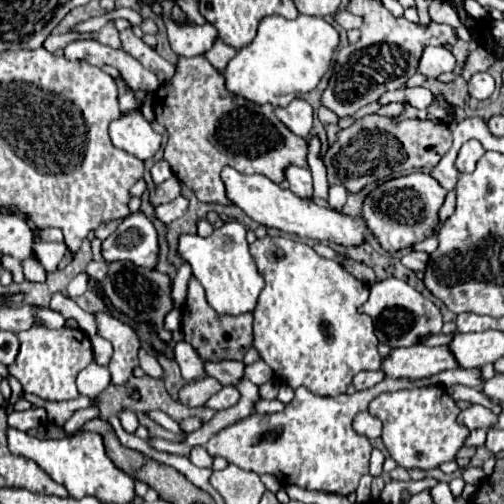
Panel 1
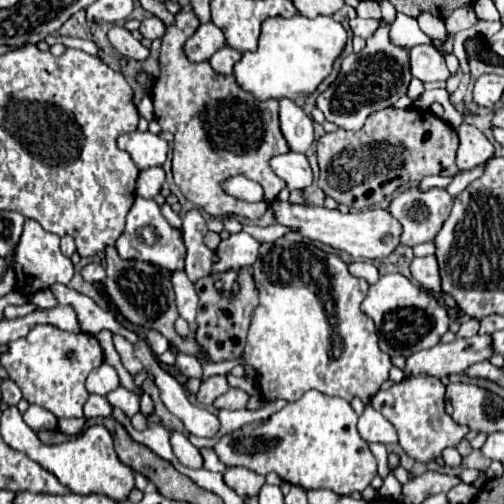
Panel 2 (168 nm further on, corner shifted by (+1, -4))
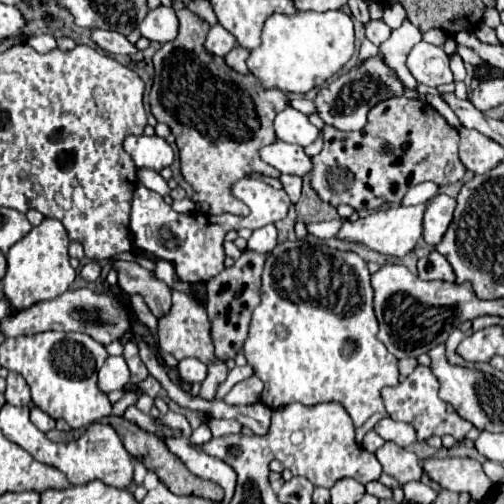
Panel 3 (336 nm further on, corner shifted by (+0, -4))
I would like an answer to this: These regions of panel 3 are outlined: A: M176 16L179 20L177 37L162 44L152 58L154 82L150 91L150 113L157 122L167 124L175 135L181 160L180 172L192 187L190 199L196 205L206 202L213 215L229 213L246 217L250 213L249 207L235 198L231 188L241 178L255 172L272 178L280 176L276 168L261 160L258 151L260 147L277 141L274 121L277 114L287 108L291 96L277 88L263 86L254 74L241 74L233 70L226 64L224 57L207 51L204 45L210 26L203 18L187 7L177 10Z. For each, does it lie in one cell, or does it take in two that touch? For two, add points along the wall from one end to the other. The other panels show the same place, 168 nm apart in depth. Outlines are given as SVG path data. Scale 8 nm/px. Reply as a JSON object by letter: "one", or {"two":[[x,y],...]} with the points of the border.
{"A":"one"}

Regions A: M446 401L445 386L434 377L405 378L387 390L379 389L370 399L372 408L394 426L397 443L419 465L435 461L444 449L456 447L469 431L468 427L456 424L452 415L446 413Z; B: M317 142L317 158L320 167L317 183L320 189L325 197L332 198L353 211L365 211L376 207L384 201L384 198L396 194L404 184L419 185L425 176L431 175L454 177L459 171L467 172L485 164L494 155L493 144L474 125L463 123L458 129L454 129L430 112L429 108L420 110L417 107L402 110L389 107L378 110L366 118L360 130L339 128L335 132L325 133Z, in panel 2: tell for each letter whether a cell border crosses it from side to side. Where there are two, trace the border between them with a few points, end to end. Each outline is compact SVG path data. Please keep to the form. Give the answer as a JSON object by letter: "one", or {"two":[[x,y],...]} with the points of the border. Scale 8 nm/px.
{"A":"one","B":{"two":[[456,129],[458,147],[454,160],[455,166],[459,170]]}}

